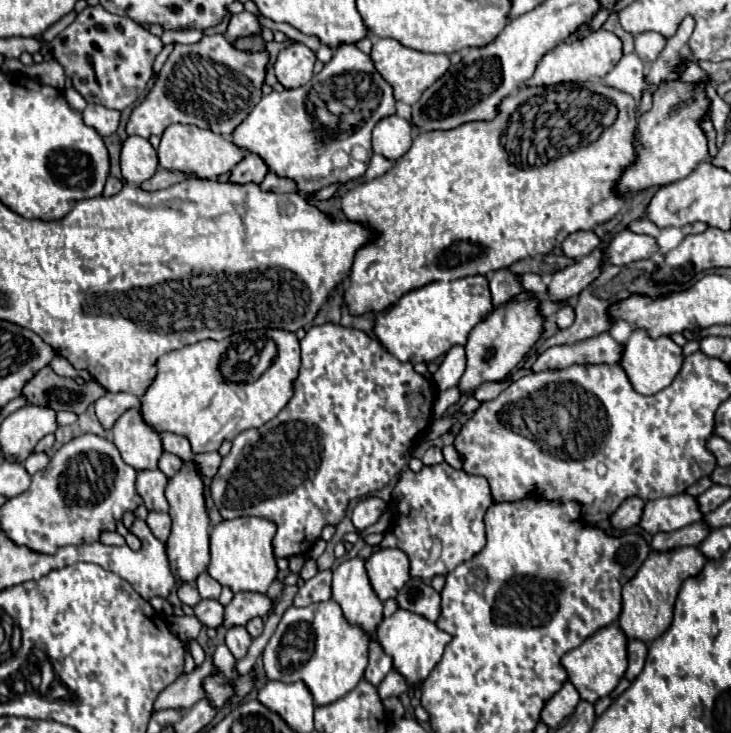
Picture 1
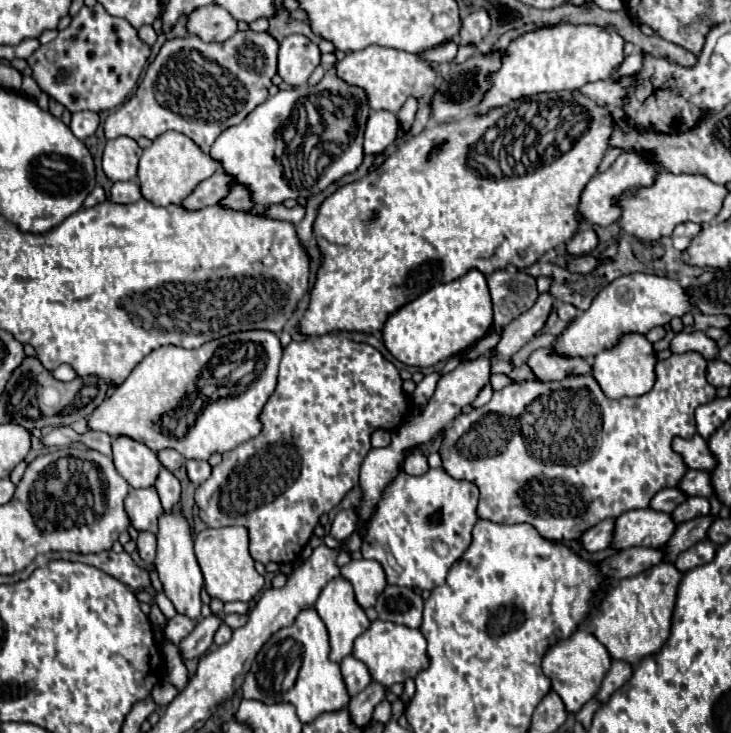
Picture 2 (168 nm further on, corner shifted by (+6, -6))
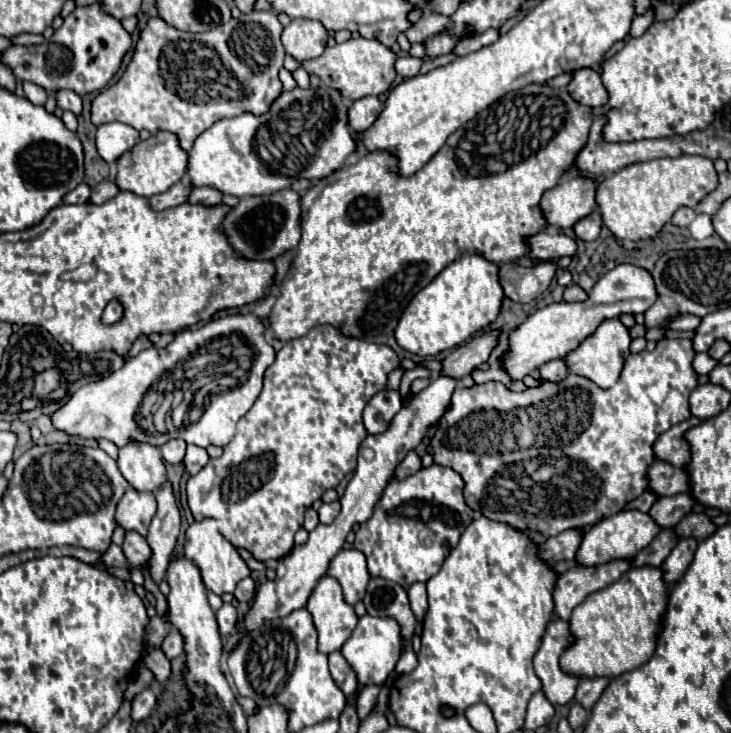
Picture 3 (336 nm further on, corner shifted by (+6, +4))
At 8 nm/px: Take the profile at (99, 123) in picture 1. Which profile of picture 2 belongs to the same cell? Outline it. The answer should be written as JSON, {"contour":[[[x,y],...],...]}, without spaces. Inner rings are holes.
{"contour":[[[85,110],[85,112],[75,112],[73,116],[71,116],[71,132],[79,138],[79,140],[85,140],[85,138],[89,138],[95,130],[97,130],[97,126],[99,126],[99,116],[97,116],[97,112],[89,112],[89,110]]]}

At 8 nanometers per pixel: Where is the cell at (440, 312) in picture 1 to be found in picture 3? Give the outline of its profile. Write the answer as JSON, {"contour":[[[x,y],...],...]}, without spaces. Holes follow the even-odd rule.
{"contour":[[[479,254],[459,256],[407,304],[395,328],[397,344],[417,356],[437,356],[445,350],[461,346],[475,332],[493,324],[503,302],[497,270],[497,264]]]}

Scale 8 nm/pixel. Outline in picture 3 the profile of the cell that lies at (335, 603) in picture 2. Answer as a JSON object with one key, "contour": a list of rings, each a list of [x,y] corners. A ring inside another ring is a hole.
{"contour":[[[331,576],[319,580],[307,602],[307,610],[313,616],[323,654],[339,650],[359,620],[353,606],[345,604],[341,584]]]}

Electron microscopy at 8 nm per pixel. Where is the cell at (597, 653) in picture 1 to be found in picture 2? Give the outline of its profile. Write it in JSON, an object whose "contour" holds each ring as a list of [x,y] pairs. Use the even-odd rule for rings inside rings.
{"contour":[[[579,626],[569,638],[557,640],[553,646],[549,646],[541,662],[543,674],[551,680],[551,690],[561,696],[565,710],[571,714],[579,712],[579,708],[597,694],[609,666],[611,666],[611,656],[607,648],[593,634],[589,634],[585,626]]]}

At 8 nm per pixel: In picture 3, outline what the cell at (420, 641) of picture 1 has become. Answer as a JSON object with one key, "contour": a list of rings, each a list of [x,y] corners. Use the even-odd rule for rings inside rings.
{"contour":[[[363,616],[359,618],[351,638],[343,644],[341,654],[355,670],[361,684],[377,684],[381,686],[387,680],[387,676],[395,670],[399,654],[403,652],[403,640],[401,640],[401,626],[395,620],[379,618],[379,616]]]}

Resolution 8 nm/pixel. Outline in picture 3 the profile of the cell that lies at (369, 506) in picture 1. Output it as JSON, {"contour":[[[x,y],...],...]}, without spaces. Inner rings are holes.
{"contour":[[[335,500],[335,502],[331,502],[331,504],[323,504],[321,508],[319,508],[319,522],[321,524],[331,524],[335,518],[337,518],[337,514],[341,512],[341,504]]]}

